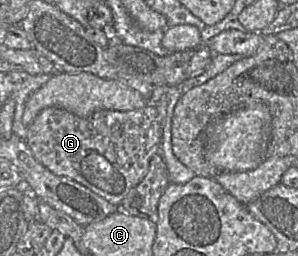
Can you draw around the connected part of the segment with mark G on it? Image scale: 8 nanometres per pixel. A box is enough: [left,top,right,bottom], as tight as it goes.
[26,106,163,206]

